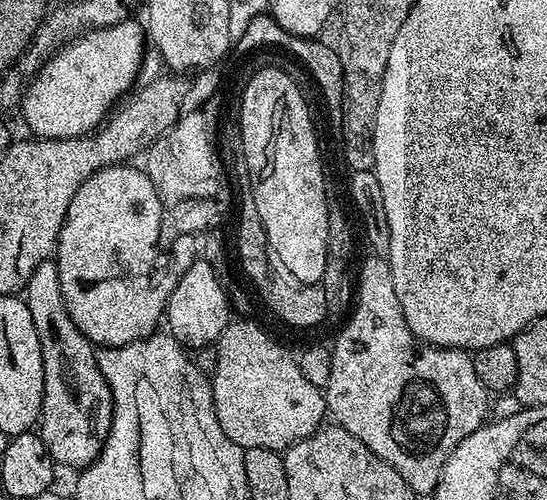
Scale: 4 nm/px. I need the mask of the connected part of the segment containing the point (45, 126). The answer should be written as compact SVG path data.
M131 21L87 30L60 46L43 62L21 98L23 118L32 135L41 138L86 135L104 121L112 109L111 102L118 103L118 98L136 85L135 77L140 77L145 57L145 30L140 23L138 26Z

